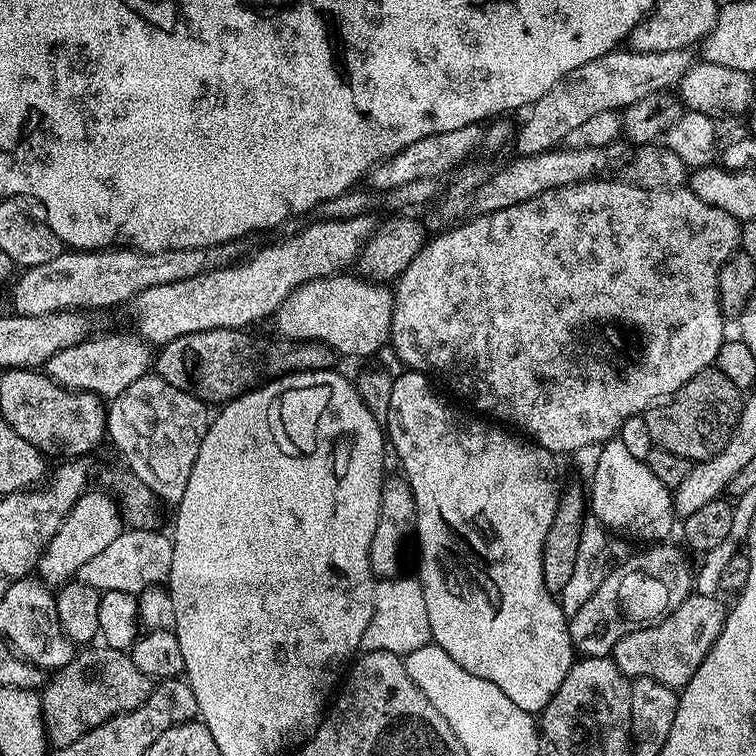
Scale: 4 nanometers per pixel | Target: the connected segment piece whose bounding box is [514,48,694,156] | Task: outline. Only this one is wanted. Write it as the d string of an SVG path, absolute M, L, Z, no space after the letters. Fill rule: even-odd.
M687 48L682 50L666 50L665 52L633 52L631 50L617 50L608 52L602 58L594 58L594 62L586 62L586 66L578 66L570 74L566 74L538 102L527 109L528 117L524 120L521 128L517 127L514 132L514 145L516 152L521 156L533 156L539 152L550 152L557 146L563 145L568 139L570 130L582 126L594 114L614 112L629 108L634 102L646 98L655 92L663 92L679 85L680 80L690 70L694 63L693 53Z

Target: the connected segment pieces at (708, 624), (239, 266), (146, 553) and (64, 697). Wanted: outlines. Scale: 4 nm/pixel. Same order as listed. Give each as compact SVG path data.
M693 594L686 597L665 620L623 636L618 646L614 646L610 659L616 663L621 674L632 680L649 676L667 688L684 688L686 682L694 678L694 670L702 666L702 658L710 654L724 625L726 608L718 601L716 596Z
M365 214L345 220L322 218L306 225L301 232L254 253L249 260L244 258L225 268L182 278L180 282L150 286L150 290L142 290L131 301L135 331L140 339L161 346L175 336L219 328L244 330L255 320L264 320L267 316L269 319L298 286L343 273L359 261L364 244L378 227L377 221L370 217Z
M142 529L121 531L120 536L114 538L114 542L110 542L110 546L106 546L106 550L102 550L102 554L90 558L90 562L86 562L80 567L78 571L79 583L89 584L104 592L127 592L129 594L139 594L144 588L152 585L163 585L168 579L172 561L172 541L165 533L164 536L162 533L163 531L160 530L147 532Z
M107 646L96 647L81 647L73 655L72 661L66 667L53 671L43 685L40 701L44 729L52 748L70 746L110 717L144 704L152 692L153 677L142 674L127 651Z

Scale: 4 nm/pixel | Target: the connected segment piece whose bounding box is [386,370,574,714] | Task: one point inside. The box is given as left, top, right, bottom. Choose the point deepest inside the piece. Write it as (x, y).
(484, 499)

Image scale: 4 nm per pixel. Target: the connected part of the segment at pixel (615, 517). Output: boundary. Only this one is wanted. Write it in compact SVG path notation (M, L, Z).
M612 437L602 445L596 470L590 475L588 508L602 527L609 531L628 532L644 542L662 542L676 522L674 496L671 489L651 473L647 461L635 458L627 451L620 437Z

